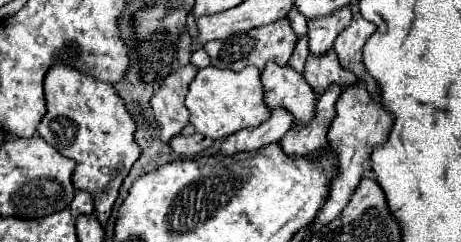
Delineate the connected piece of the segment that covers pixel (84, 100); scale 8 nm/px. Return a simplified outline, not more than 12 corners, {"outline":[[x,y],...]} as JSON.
{"outline":[[54,55],[36,133],[104,225],[140,157],[112,83]]}

